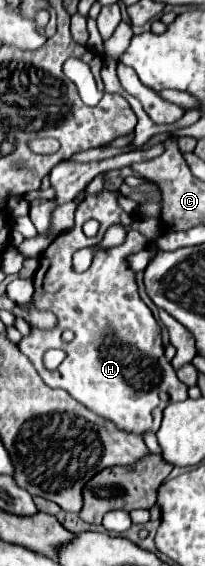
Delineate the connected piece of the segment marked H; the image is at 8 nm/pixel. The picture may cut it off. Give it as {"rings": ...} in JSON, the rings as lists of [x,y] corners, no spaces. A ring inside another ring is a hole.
{"rings":[[[102,189],[96,195],[86,195],[76,209],[74,227],[68,233],[60,233],[44,251],[34,275],[34,299],[26,305],[54,311],[58,315],[58,327],[54,327],[54,331],[32,329],[18,347],[32,361],[48,387],[68,391],[76,401],[112,421],[120,431],[146,435],[148,431],[158,431],[163,411],[170,401],[182,401],[188,397],[188,387],[176,377],[176,371],[164,357],[160,325],[138,297],[134,271],[128,265],[128,255],[146,249],[148,239],[140,231],[130,229],[124,245],[98,251],[88,271],[76,273],[72,267],[74,251],[100,243],[112,223],[134,223],[134,217],[120,207],[118,191]],[[88,219],[100,221],[100,231],[94,239],[88,239],[82,233],[82,225]],[[66,329],[72,329],[76,335],[72,343],[60,339]],[[48,349],[66,351],[66,359],[54,371],[48,371],[42,363]]]}

